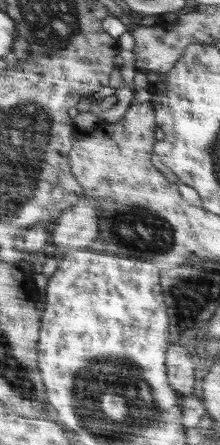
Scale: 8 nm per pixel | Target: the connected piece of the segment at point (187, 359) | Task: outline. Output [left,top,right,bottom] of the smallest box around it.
[167,345,196,398]

